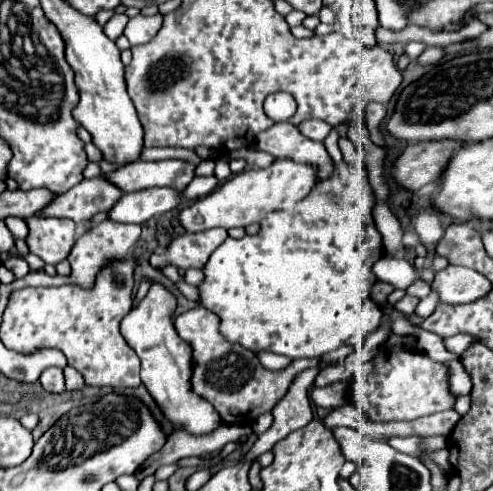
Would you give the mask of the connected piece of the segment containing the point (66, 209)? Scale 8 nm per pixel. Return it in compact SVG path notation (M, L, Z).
M103 175L95 179L83 179L77 187L63 193L61 199L49 207L49 211L41 211L41 215L67 217L79 225L99 211L109 211L121 199L121 195L123 191Z

